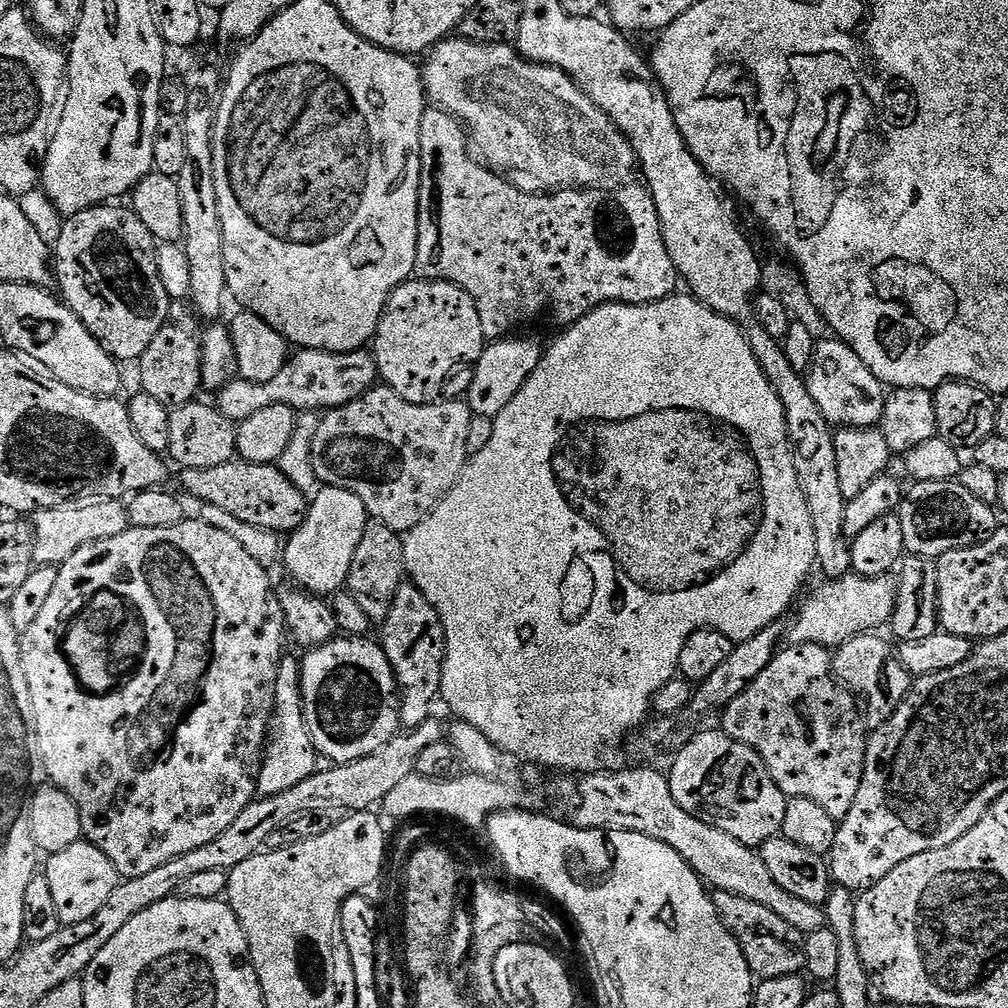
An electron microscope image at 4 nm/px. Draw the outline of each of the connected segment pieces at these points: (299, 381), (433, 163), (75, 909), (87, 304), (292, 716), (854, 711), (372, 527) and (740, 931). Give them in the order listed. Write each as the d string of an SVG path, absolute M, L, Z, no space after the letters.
M299 349L287 360L278 374L264 384L254 384L241 378L234 378L219 391L217 408L224 417L239 424L252 414L271 404L286 405L297 411L323 411L338 408L357 400L377 381L375 357L366 350L335 353Z
M435 106L425 107L420 131L420 209L418 210L416 272L423 279L446 279L451 284L456 284L462 290L466 290L466 294L474 298L474 306L478 306L478 318L482 322L484 335L489 341L501 339L507 333L504 331L511 326L512 320L522 319L524 312L528 316L536 316L539 312L549 312L560 323L560 326L567 326L576 324L587 312L593 312L603 304L648 304L651 300L664 300L677 291L678 277L674 262L670 262L670 250L666 250L666 242L662 238L658 210L654 206L654 198L648 193L643 183L627 184L620 186L625 186L625 188L620 188L617 192L608 192L612 190L600 188L557 190L551 194L523 192L503 176L478 162L477 157L470 151L470 137L464 125L456 117Z
M87 842L66 846L66 850L51 853L47 860L46 875L50 882L50 892L54 894L54 902L58 905L61 925L77 924L86 922L86 918L94 918L94 914L106 906L110 894L114 894L122 879L114 862L110 862L102 850Z
M120 206L87 208L63 221L56 244L54 240L54 280L57 285L60 283L59 295L68 309L83 322L112 359L121 362L139 359L146 346L150 346L169 323L168 288L160 277L160 264L156 261L156 237L146 230L142 218L138 218L131 207L116 207Z
M285 655L280 661L278 670L278 686L274 690L274 710L272 723L268 725L268 743L264 749L262 770L258 774L256 791L260 796L273 796L290 790L290 786L298 786L298 782L306 782L317 772L317 750L310 738L310 730L306 726L304 707L302 706L302 690L300 689L300 660Z
M793 643L791 647L777 651L770 666L766 666L766 670L750 682L747 690L738 694L738 698L723 709L722 730L730 738L740 740L758 753L785 797L810 798L810 802L818 802L830 818L839 822L850 814L850 806L854 806L854 798L858 798L870 732L861 705L860 708L856 705L857 697L833 678L833 653L821 644Z
M369 521L363 531L362 542L358 544L351 560L346 591L354 598L354 602L358 602L366 618L370 618L373 625L380 626L383 625L386 614L390 614L394 594L398 594L405 580L404 543L401 535L380 521Z
M716 892L714 899L718 914L738 942L753 977L766 980L784 975L797 975L801 971L801 957L797 949L796 952L792 949L792 939L797 939L798 933L789 924L782 922L782 918L774 914L774 910L766 910L766 906L750 902L750 898L742 898L729 892Z

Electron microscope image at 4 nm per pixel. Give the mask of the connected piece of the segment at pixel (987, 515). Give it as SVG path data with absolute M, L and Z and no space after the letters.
M959 479L942 482L917 480L911 486L913 488L909 492L907 489L903 493L898 507L905 553L938 558L942 554L950 554L950 550L962 550L980 544L997 531L997 509L970 494Z

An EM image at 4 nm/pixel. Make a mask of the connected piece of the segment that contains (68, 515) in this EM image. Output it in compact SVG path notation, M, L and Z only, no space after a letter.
M90 500L57 508L42 508L31 517L30 523L35 532L33 558L40 566L62 565L79 548L92 542L118 538L130 527L128 509L124 500Z

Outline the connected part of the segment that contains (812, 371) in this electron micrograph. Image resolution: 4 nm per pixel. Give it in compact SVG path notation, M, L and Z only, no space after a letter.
M829 338L815 345L806 379L811 397L829 424L840 428L874 428L879 425L884 413L885 385L843 340Z

